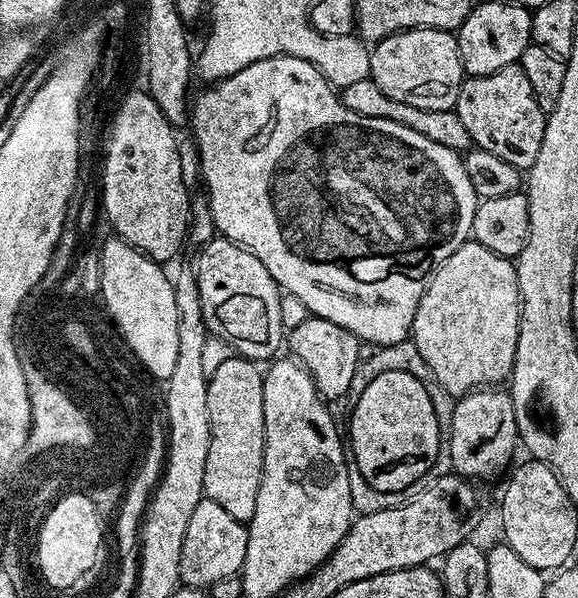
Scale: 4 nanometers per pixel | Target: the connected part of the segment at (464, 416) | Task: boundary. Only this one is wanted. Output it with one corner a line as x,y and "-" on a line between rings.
479,387
473,393
466,393
457,398
452,415
452,463
453,472
471,482
486,481
497,473
507,472
506,464
514,453
514,444
519,444
518,428
516,427
516,411
509,392
502,387

